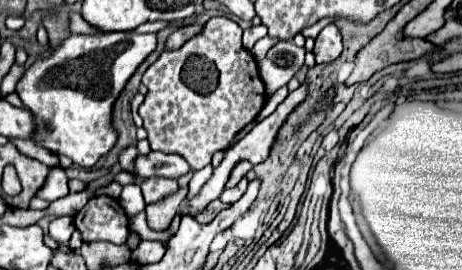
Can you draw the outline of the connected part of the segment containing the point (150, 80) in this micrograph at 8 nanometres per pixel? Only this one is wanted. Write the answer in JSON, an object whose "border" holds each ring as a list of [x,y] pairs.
{"border":[[[226,16],[210,18],[202,32],[184,42],[182,48],[162,52],[160,58],[144,72],[142,84],[148,86],[148,94],[138,112],[144,120],[150,148],[166,154],[182,154],[194,170],[210,164],[212,154],[224,150],[234,134],[258,116],[266,100],[256,60],[242,46],[242,28]]]}

